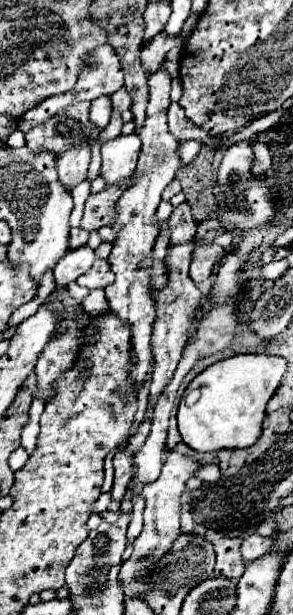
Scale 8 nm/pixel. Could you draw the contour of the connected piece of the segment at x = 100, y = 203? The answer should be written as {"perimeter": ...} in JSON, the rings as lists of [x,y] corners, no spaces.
{"perimeter":[[[128,176],[116,186],[106,186],[102,192],[90,194],[90,198],[86,200],[86,208],[84,208],[80,228],[86,230],[86,232],[92,232],[92,230],[98,230],[102,226],[110,226],[114,222],[114,218],[116,218],[116,202],[118,202],[118,198],[132,184],[134,184],[134,178]]]}

